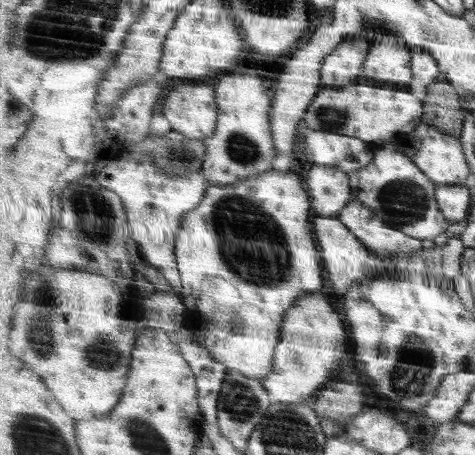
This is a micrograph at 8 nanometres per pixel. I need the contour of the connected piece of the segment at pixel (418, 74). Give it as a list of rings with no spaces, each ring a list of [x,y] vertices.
[[[414,49],[412,68],[414,81],[411,90],[424,99],[428,95],[429,85],[442,80],[439,60],[424,49]]]

